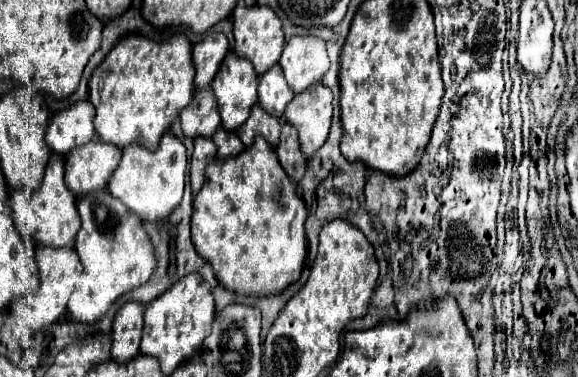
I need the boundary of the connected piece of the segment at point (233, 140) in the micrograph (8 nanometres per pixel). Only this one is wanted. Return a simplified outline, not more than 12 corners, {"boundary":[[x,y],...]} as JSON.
{"boundary":[[218,128],[212,142],[218,158],[238,156],[244,150],[236,132]]}

